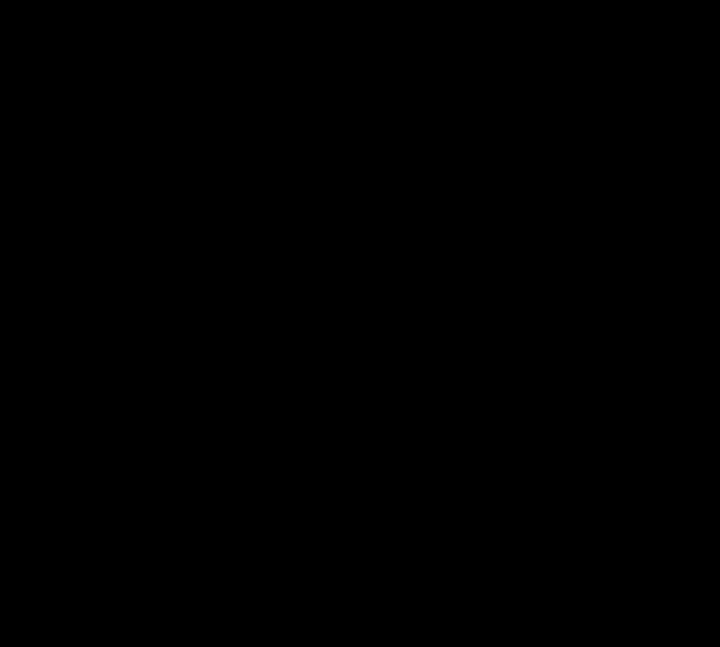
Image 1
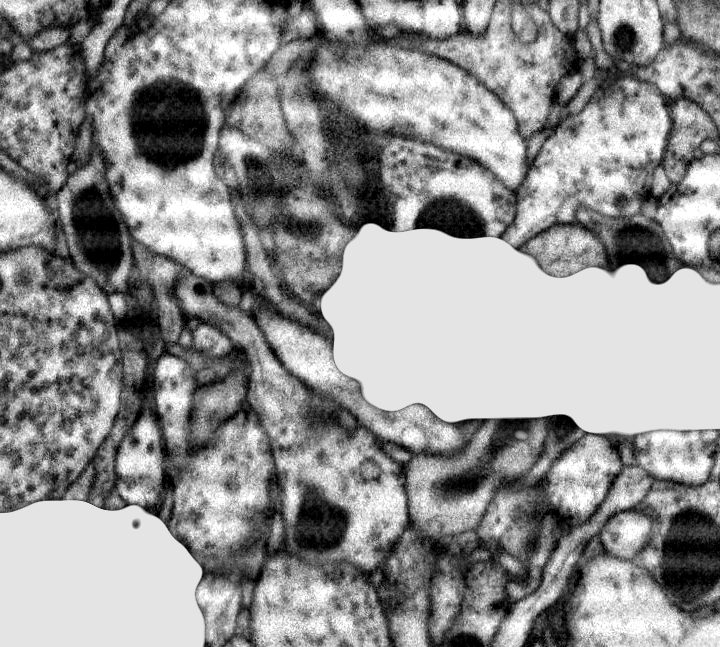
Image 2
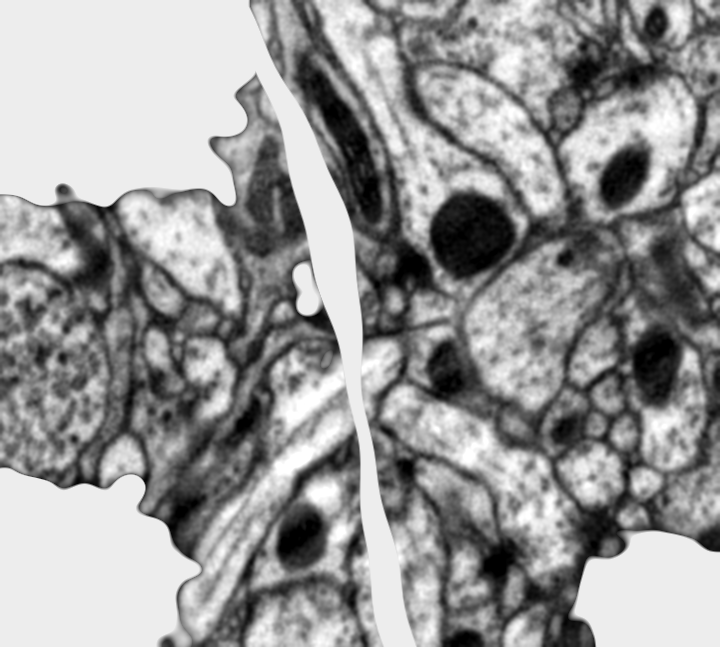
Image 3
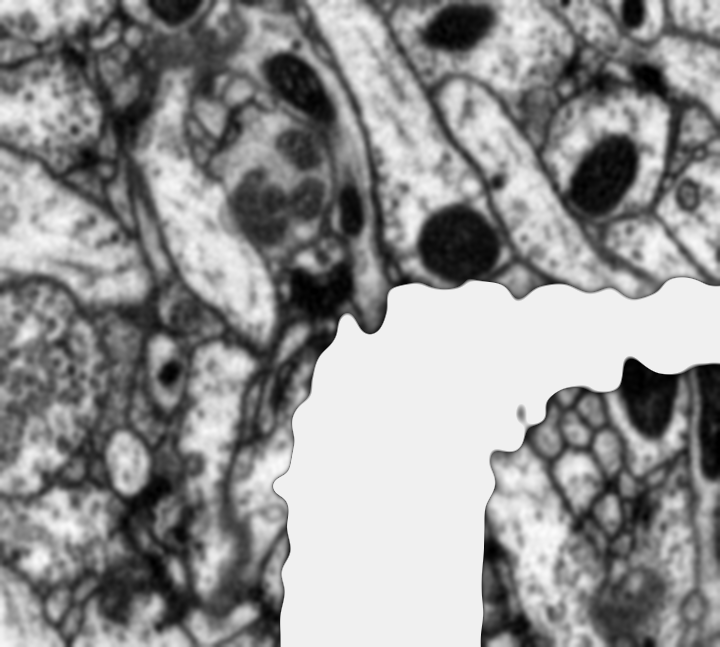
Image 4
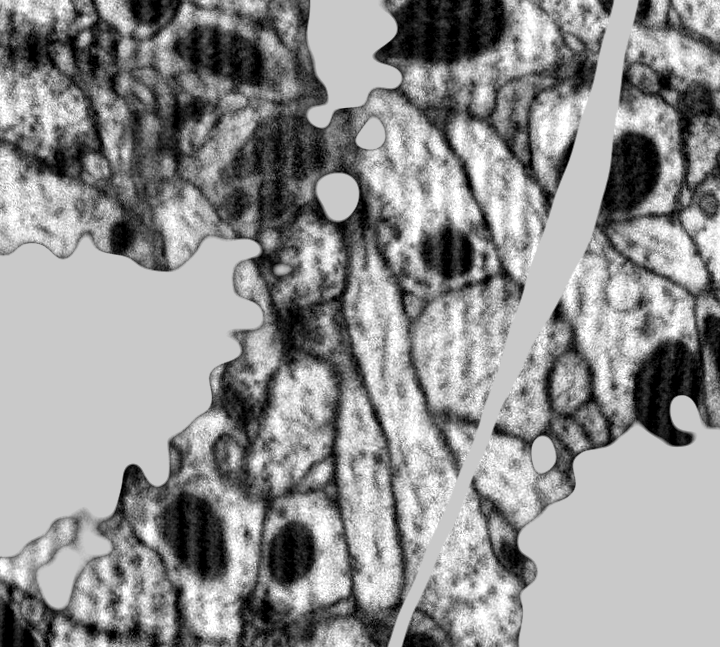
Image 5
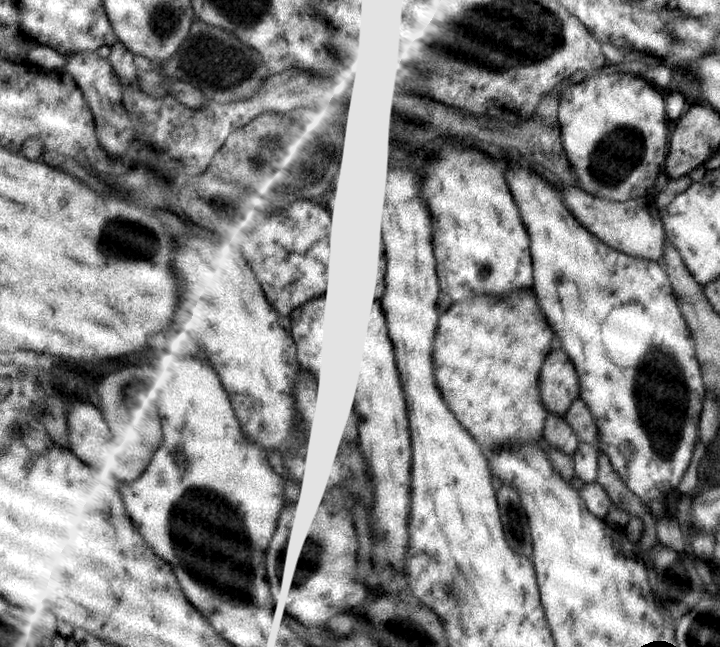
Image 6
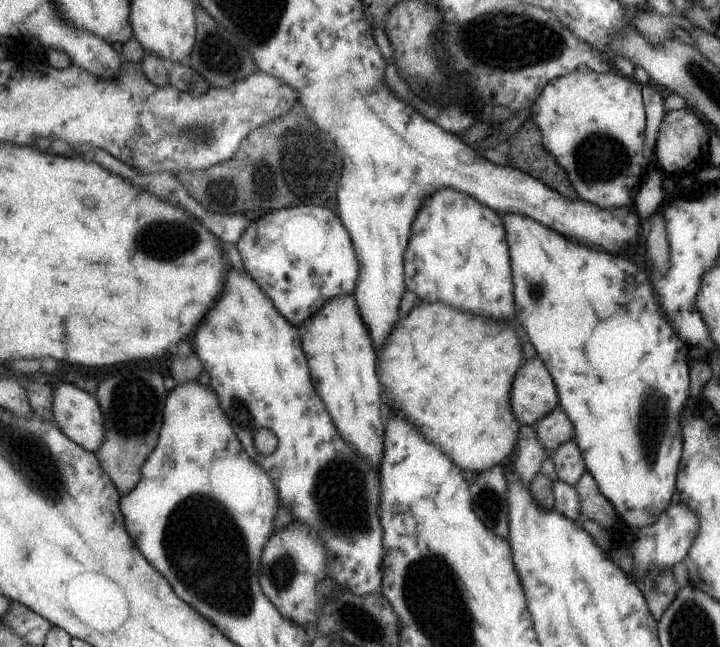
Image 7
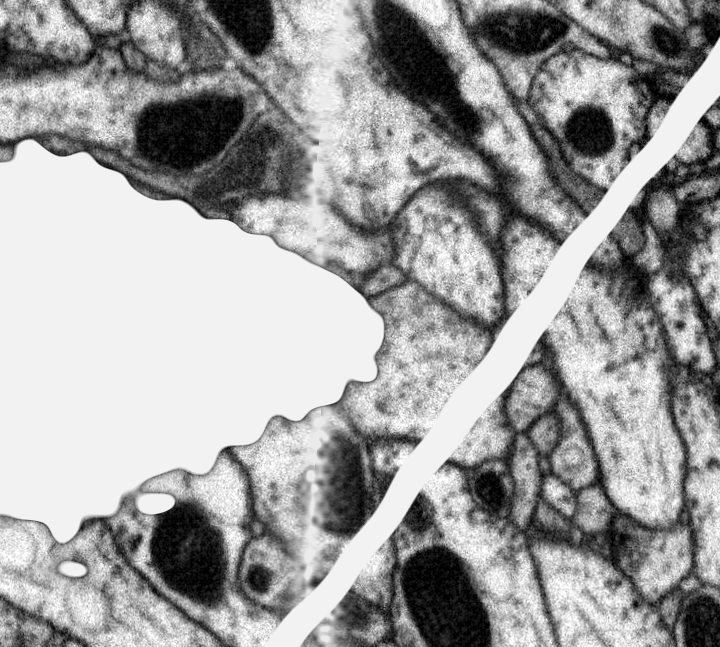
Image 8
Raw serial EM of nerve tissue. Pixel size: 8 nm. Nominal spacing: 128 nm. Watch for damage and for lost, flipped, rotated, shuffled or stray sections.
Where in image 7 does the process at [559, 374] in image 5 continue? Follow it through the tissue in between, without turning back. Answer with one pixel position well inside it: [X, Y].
[453, 372]

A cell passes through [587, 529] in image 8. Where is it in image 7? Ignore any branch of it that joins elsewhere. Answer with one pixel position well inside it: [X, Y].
[594, 507]

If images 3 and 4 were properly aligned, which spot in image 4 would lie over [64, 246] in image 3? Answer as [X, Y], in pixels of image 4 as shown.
[74, 243]

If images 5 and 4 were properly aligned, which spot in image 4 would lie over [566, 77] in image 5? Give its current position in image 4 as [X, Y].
[579, 81]

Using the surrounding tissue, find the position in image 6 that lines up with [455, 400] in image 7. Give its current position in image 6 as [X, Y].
[473, 397]

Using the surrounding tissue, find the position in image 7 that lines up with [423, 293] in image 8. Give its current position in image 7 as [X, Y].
[440, 317]

